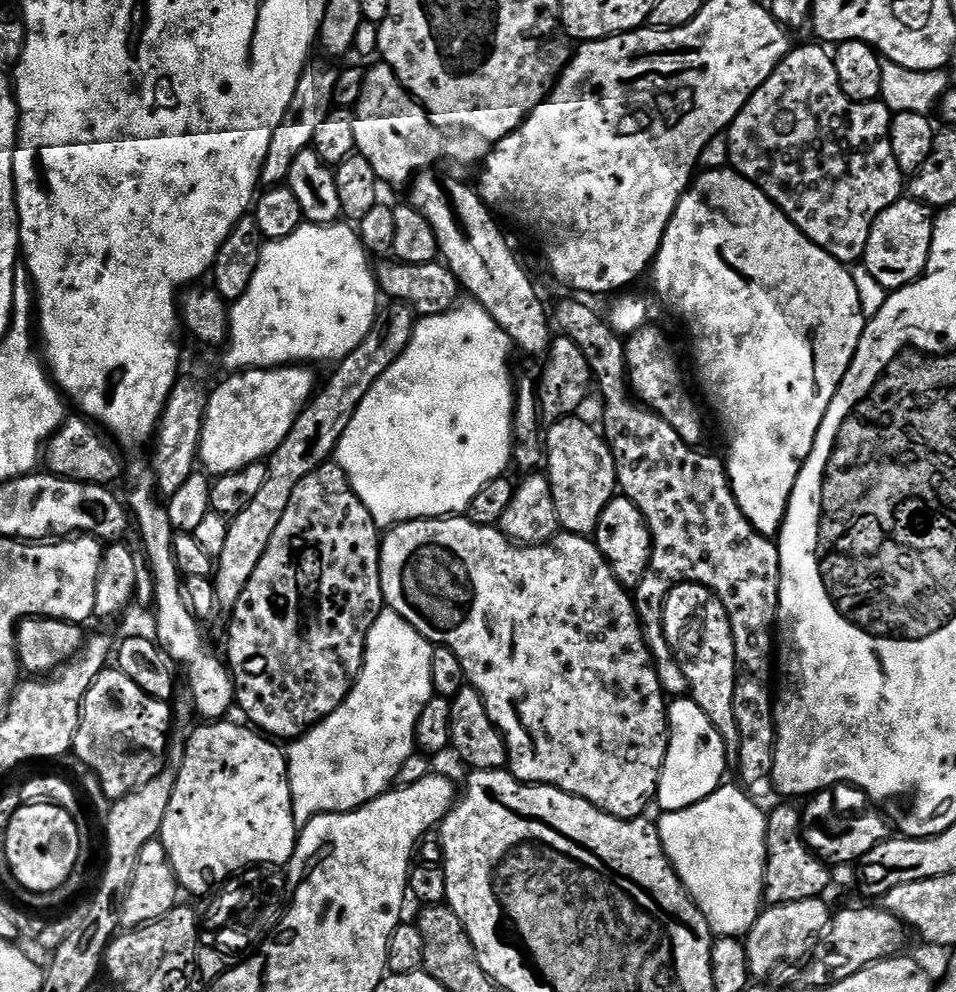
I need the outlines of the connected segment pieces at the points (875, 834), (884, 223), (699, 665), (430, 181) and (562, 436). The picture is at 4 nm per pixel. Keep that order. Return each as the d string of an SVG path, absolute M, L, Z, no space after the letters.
M821 790L815 793L815 795L811 797L811 799L809 799L812 801L810 801L808 805L806 806L803 805L802 815L800 817L800 829L804 832L804 841L806 841L806 843L810 846L810 850L812 852L815 852L816 855L819 856L820 859L823 860L824 863L829 866L838 863L852 863L855 865L859 865L860 860L862 858L866 858L866 854L870 854L870 850L874 850L874 846L878 846L884 840L889 839L890 832L888 832L888 820L880 812L860 812L857 814L857 816L848 816L848 817L839 816L839 814L836 813L836 800L834 797L831 796L832 794L833 793L831 791Z
M911 198L895 200L889 208L882 210L870 230L870 238L866 242L866 250L862 266L882 282L882 286L889 290L905 288L906 285L914 283L928 271L928 259L932 249L932 235L934 234L934 212L927 208L922 202Z
M698 583L676 584L667 594L663 608L663 632L665 643L674 650L677 658L682 662L682 672L691 683L691 699L700 706L703 713L714 723L715 729L722 734L726 746L727 766L729 771L739 771L741 766L741 732L738 730L737 718L734 714L734 694L739 680L739 664L736 660L733 628L730 626L729 615L725 607L708 587Z
M440 170L422 172L412 181L410 203L424 215L430 226L434 226L443 263L460 279L461 289L467 295L469 292L472 295L469 297L483 306L498 326L502 326L519 351L521 348L528 356L547 357L554 339L549 309L548 312L544 309L531 274L508 245L500 229L501 221L473 185L471 188L452 176L443 176L436 171Z
M583 415L563 416L561 420L551 421L547 425L544 436L546 449L546 475L550 482L550 490L554 494L554 510L558 510L558 522L561 529L574 536L591 537L598 526L598 518L602 518L602 510L618 495L616 482L616 463L610 446L603 435L596 432L583 420Z

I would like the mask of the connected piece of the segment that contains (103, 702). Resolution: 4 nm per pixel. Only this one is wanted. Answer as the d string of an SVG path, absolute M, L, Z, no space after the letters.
M109 666L97 674L95 682L84 699L84 708L80 711L80 725L72 743L72 752L94 775L100 779L100 788L115 802L126 794L136 792L153 780L164 767L172 729L172 708L167 699L146 694L134 678L130 678L119 667Z

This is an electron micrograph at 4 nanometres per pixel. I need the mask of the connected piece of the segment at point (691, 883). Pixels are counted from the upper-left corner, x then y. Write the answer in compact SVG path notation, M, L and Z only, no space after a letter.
M731 782L725 783L714 794L702 798L686 810L663 813L658 820L660 841L668 855L668 861L676 869L684 888L692 895L692 900L702 910L706 922L716 936L743 937L754 926L762 911L764 898L764 871L768 847L766 830L768 817L765 809L760 809L746 793L743 787L735 788Z

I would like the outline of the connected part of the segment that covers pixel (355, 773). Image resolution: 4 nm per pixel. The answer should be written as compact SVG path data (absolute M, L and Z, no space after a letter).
M385 610L370 626L364 651L364 665L352 692L321 724L315 724L297 740L287 745L288 781L292 795L292 809L297 829L304 828L316 816L335 812L352 812L371 800L377 800L399 781L406 758L416 751L418 717L434 695L432 686L432 653L434 645L406 618Z

